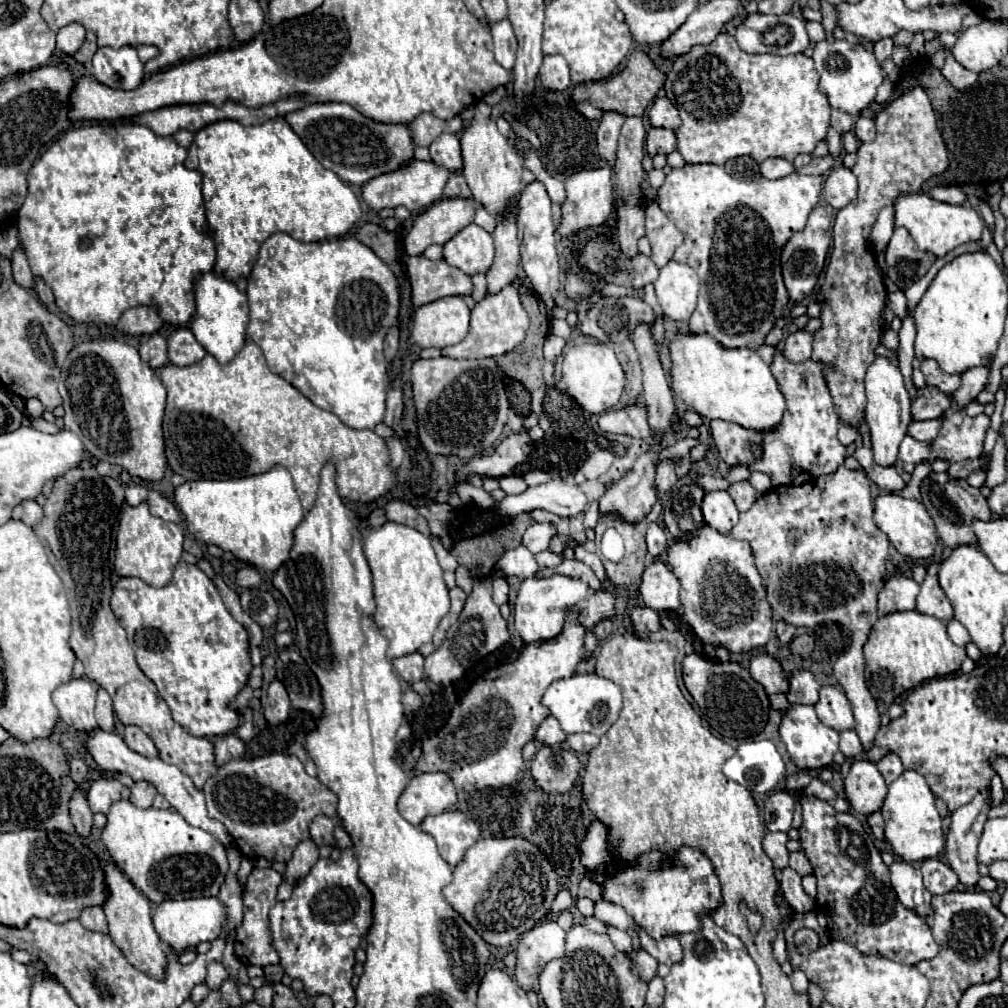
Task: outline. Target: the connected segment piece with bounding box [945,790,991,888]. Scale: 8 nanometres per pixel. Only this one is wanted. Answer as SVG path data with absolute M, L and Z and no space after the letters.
M977 794L967 806L957 808L951 814L951 828L947 832L947 862L959 876L959 882L967 888L975 888L981 874L977 870L977 844L987 820L991 794Z

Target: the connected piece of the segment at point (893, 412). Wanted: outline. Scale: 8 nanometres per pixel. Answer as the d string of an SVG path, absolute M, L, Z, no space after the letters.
M877 356L875 362L867 368L865 376L865 390L867 390L867 408L865 408L865 420L871 428L871 444L875 462L881 466L893 466L897 460L899 444L907 434L907 426L911 422L909 412L909 392L905 388L905 378L897 364L893 364L887 356Z

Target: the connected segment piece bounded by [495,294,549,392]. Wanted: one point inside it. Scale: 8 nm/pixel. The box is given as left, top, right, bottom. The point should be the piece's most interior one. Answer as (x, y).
(525, 364)

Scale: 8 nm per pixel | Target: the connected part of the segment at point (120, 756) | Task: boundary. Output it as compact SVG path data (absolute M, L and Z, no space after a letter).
M95 728L91 730L89 734L85 734L85 740L83 740L85 748L91 752L91 756L95 758L95 762L107 770L107 772L127 772L135 782L137 780L147 780L151 784L155 784L157 792L163 794L171 806L191 824L191 826L197 826L197 828L203 828L205 832L213 834L217 840L221 840L225 846L233 844L231 836L227 834L225 826L213 818L207 816L207 808L205 808L205 798L203 798L203 792L199 788L195 788L193 780L183 774L179 768L163 762L161 758L147 758L147 756L139 756L137 752L133 752L123 738L119 738L117 734L109 734L109 732L103 732L101 728Z

